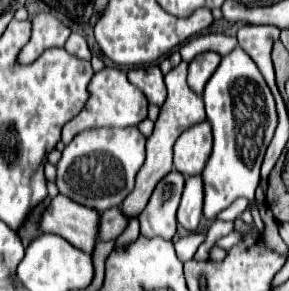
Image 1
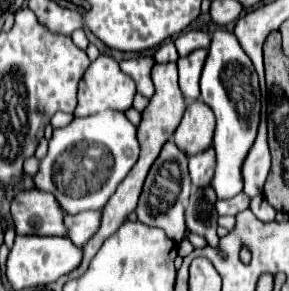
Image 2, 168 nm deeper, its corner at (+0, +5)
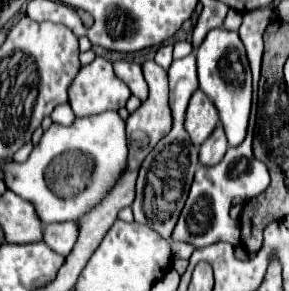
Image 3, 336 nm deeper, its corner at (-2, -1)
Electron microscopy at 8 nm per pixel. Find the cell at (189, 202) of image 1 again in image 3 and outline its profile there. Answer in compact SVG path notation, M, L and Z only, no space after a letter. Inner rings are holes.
M222 125L216 127L216 131L208 137L208 141L200 147L200 163L204 167L218 165L226 153L226 135L222 131Z

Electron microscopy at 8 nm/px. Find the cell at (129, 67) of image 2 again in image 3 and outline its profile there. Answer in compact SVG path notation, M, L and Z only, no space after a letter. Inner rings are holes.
M116 61L114 71L130 87L132 95L136 95L140 101L148 99L148 83L144 79L144 73L142 73L140 65L128 63L128 61Z

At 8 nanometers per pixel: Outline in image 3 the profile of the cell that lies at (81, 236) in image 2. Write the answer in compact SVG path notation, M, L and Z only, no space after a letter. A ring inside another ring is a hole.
M76 221L50 223L44 227L44 243L60 255L68 255L74 249L76 241L78 241L78 223Z

